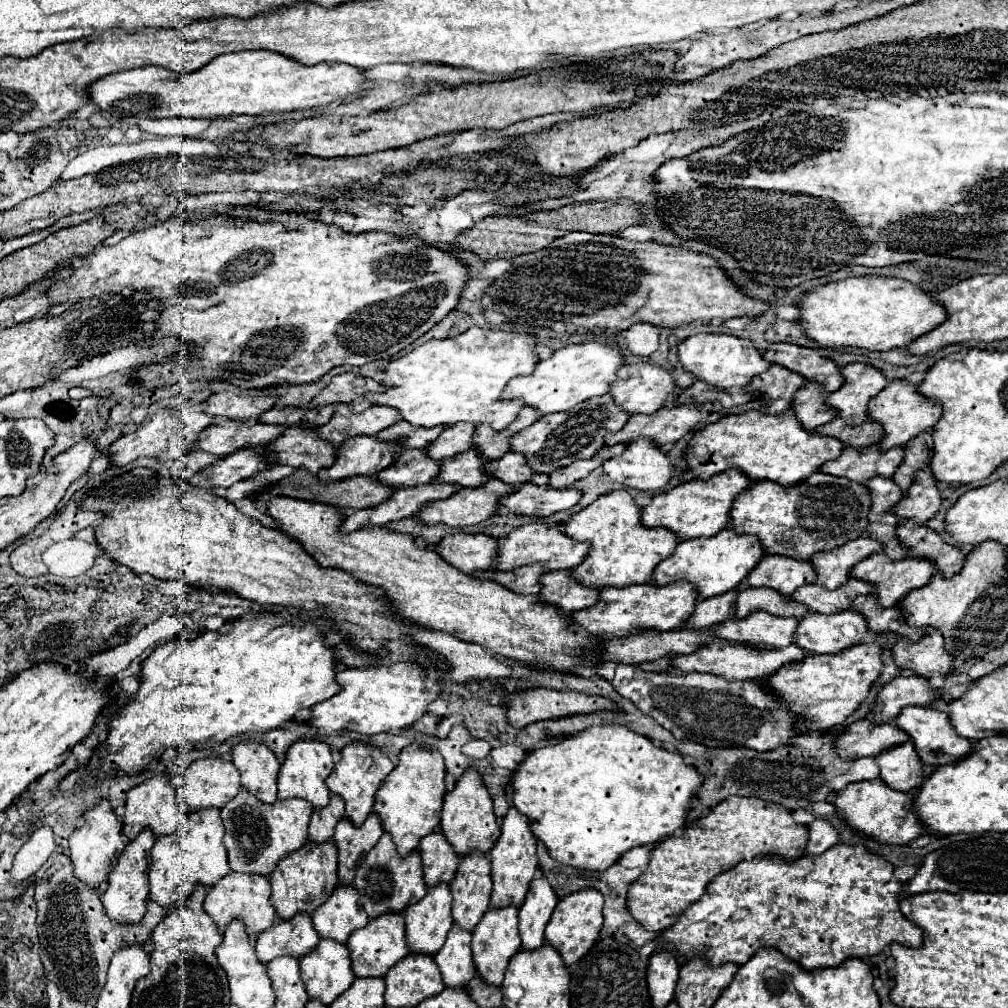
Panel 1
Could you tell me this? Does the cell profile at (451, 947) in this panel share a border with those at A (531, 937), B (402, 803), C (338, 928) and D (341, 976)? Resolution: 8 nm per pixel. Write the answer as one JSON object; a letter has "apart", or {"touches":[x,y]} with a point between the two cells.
{"A":"apart","B":"apart","C":"apart","D":"apart"}

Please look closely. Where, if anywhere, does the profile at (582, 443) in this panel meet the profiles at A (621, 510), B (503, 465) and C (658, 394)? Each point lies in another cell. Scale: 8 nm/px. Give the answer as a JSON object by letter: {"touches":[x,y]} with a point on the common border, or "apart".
{"A":"apart","B":{"touches":[526,462]},"C":{"touches":[617,404]}}

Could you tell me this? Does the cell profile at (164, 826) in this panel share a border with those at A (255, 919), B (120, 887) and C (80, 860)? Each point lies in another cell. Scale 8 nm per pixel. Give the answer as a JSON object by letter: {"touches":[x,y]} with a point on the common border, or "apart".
{"A":"apart","B":{"touches":[140,831]},"C":{"touches":[123,833]}}

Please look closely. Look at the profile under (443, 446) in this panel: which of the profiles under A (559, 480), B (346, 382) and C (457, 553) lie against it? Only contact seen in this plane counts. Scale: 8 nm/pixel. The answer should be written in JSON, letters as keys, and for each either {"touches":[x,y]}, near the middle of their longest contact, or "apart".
{"A":"apart","B":"apart","C":"apart"}

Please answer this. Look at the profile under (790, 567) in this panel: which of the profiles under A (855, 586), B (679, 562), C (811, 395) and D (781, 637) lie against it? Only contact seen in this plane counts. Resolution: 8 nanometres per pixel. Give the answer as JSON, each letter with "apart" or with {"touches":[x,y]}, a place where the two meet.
{"A":{"touches":[800,586]},"B":{"touches":[753,568]},"C":"apart","D":"apart"}

